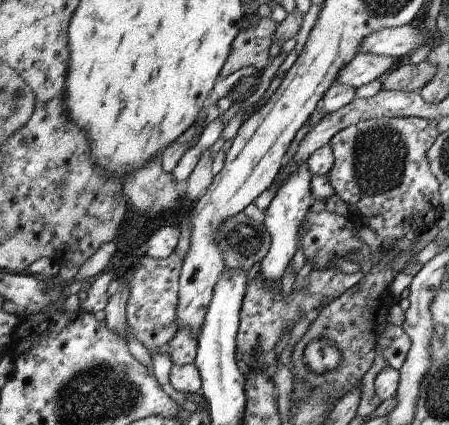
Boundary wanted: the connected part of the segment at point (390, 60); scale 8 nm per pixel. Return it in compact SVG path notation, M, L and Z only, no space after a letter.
M358 53L352 62L339 72L336 84L346 84L352 88L360 88L372 80L381 80L387 72L390 72L395 63L400 59L394 56L377 55L373 53Z

